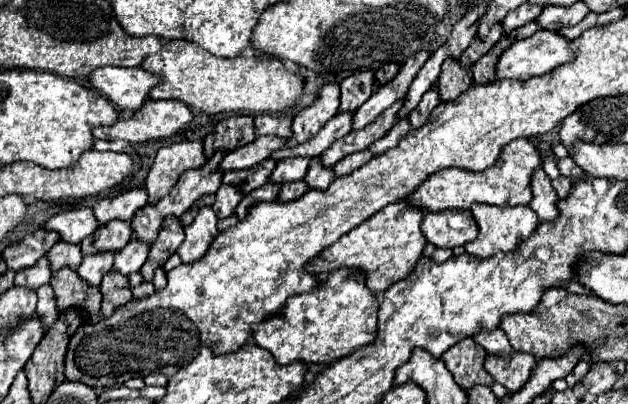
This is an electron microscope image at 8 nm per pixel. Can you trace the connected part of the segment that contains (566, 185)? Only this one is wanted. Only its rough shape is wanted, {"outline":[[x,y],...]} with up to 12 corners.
{"outline":[[566,176],[552,180],[558,198],[568,198],[572,178]]}

